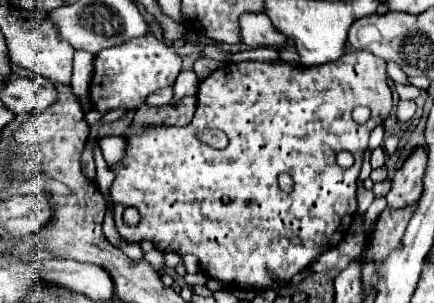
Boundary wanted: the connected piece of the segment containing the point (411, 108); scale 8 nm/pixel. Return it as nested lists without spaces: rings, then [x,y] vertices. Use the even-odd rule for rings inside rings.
[[[400,101],[400,103],[398,103],[396,117],[398,117],[400,121],[408,121],[408,119],[412,119],[414,113],[416,113],[416,103],[414,103],[414,101]]]

